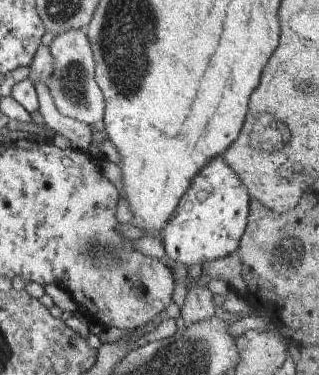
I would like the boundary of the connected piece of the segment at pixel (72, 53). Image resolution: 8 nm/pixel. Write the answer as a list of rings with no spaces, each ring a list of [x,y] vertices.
[[[71,29],[55,36],[50,46],[53,57],[53,74],[47,81],[57,110],[65,117],[91,125],[102,120],[104,98],[94,79],[93,53],[85,29]]]

